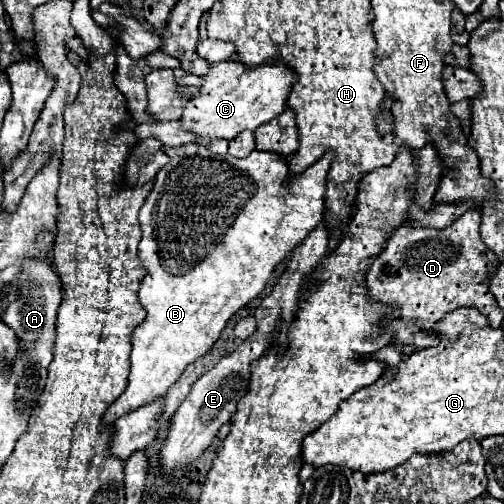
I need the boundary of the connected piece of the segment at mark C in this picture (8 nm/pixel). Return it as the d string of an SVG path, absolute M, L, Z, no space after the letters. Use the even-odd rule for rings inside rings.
M230 57L228 61L214 63L210 73L204 77L204 87L198 97L188 101L182 113L182 125L186 131L196 133L196 141L230 141L244 129L256 129L270 119L278 117L286 109L288 93L296 83L296 73L284 65L284 61L266 61L264 65L246 67L240 59ZM284 87L284 93L280 91Z

